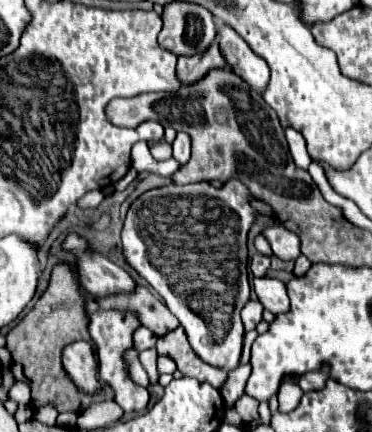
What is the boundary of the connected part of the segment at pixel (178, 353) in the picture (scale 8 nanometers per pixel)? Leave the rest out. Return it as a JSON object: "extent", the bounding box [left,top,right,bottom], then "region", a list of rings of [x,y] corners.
{"extent":[157,326,227,388],"region":[[[181,326],[157,340],[157,352],[161,356],[171,356],[183,376],[193,376],[201,382],[209,382],[213,388],[219,388],[227,378],[225,370],[213,368],[203,360],[199,360],[199,356],[195,356]]]}

